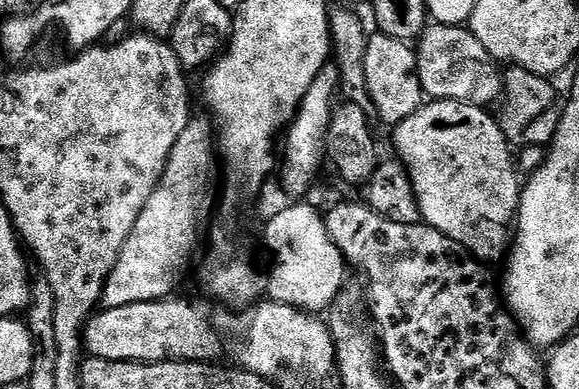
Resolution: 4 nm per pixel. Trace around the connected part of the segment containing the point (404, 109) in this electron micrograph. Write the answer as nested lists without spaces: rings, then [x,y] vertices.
[[[375,32],[367,40],[362,67],[373,112],[378,112],[379,119],[387,127],[396,126],[408,119],[408,115],[412,115],[424,104],[424,94],[417,77],[417,55],[407,42]]]

